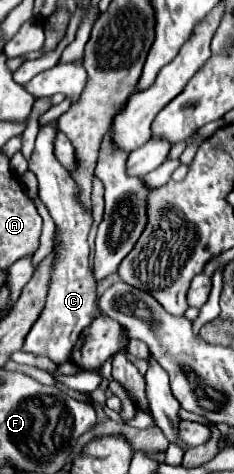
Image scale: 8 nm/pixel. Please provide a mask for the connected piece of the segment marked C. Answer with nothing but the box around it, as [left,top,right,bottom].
[22,121,98,365]

